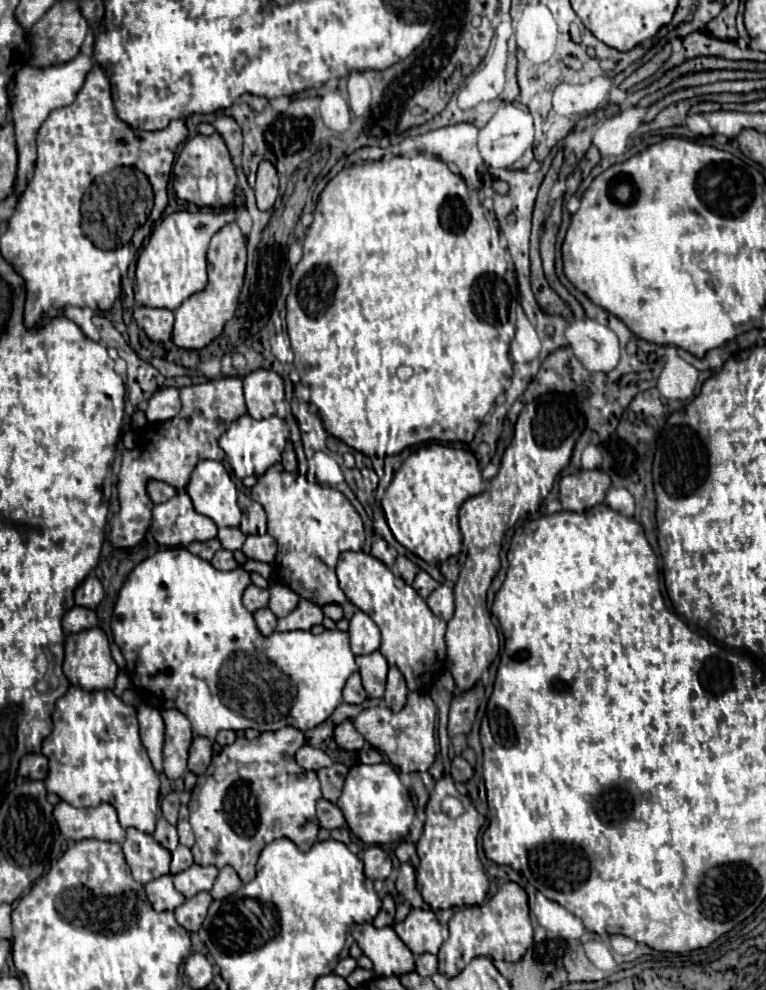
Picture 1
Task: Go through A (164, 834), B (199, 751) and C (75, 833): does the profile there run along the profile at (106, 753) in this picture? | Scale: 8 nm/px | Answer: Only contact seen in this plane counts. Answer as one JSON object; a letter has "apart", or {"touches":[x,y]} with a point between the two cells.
{"A":{"touches":[155,823]},"B":"apart","C":{"touches":[97,806]}}

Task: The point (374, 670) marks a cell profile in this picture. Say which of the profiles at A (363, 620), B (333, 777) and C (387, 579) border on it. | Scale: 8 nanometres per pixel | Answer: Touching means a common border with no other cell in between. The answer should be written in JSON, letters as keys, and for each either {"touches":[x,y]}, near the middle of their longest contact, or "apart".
{"A":{"touches":[366,654]},"B":"apart","C":{"touches":[384,657]}}

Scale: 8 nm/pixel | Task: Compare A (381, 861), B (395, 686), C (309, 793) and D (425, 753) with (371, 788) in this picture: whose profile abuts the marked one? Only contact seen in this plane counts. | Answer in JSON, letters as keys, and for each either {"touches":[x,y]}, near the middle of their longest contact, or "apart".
{"A":{"touches":[375,844]},"B":"apart","C":"apart","D":{"touches":[394,766]}}

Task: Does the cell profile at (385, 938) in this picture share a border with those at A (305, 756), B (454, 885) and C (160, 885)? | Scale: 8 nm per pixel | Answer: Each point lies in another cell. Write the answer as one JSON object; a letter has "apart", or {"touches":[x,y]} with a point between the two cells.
{"A":"apart","B":"apart","C":"apart"}

